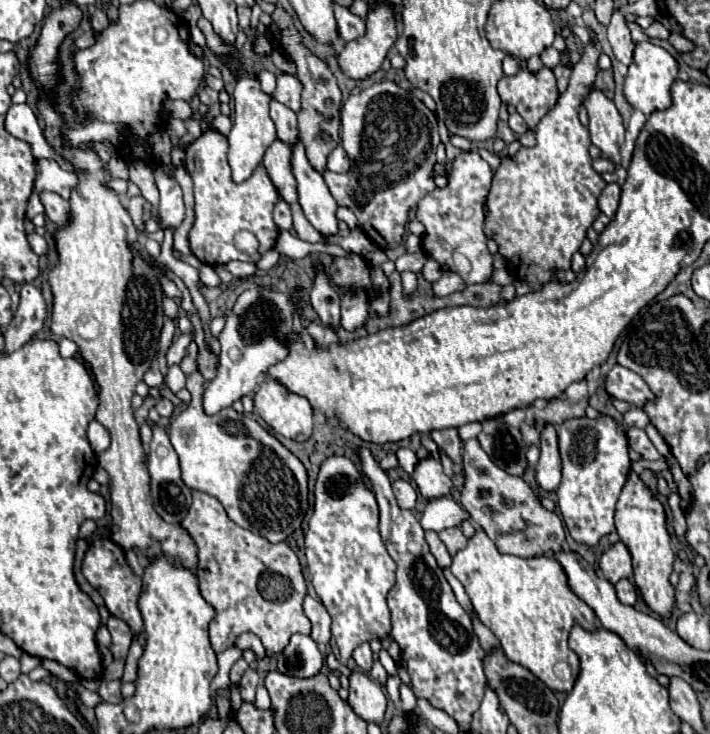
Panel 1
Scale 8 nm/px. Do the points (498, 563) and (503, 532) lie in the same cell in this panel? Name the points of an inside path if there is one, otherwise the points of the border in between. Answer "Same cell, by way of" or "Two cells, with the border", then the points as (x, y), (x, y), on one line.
Two cells, with the border (476, 526), (482, 528), (488, 535), (488, 538), (494, 542), (500, 554), (509, 554), (527, 559), (542, 556), (554, 557)

